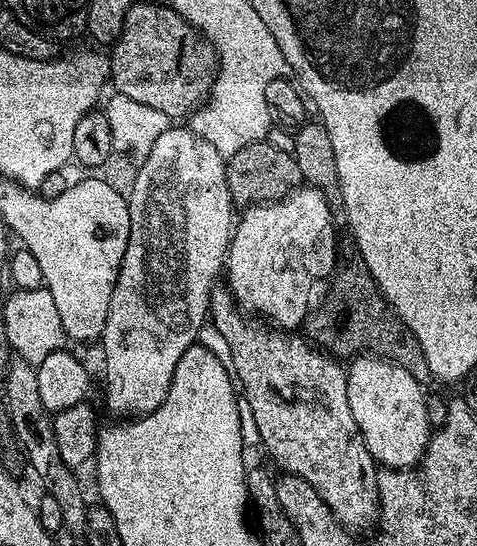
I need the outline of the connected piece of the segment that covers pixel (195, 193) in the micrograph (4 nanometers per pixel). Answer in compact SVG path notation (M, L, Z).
M172 127L158 136L146 157L138 162L136 181L126 199L129 239L113 293L109 295L109 313L105 315L101 338L107 409L120 413L123 419L151 413L163 401L171 386L175 365L208 320L215 276L218 273L220 276L224 268L233 228L233 202L227 187L225 159L187 127Z

